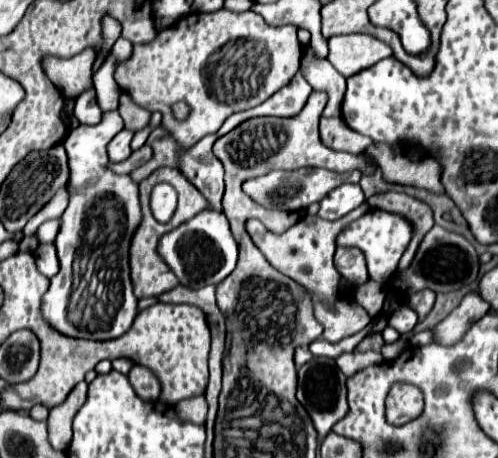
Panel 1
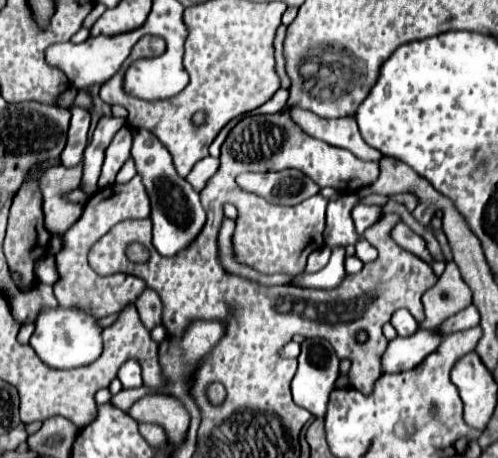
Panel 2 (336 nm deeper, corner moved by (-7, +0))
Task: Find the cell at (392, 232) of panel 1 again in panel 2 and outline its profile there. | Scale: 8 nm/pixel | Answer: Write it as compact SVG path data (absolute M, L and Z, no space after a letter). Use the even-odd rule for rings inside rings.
M341 196L331 200L327 206L327 228L325 228L325 244L327 246L347 246L355 244L361 236L355 232L351 210L357 204L357 196Z

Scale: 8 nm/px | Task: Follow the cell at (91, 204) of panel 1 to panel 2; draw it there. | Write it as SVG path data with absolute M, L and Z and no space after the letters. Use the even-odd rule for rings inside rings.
M53 308L43 310L35 322L35 332L31 338L31 346L41 358L43 364L55 370L67 370L67 368L79 368L95 362L101 356L103 344L101 344L101 328L97 326L97 318L87 316L85 312L77 308Z

